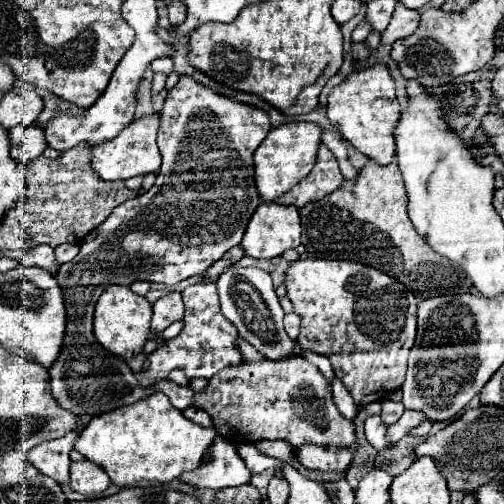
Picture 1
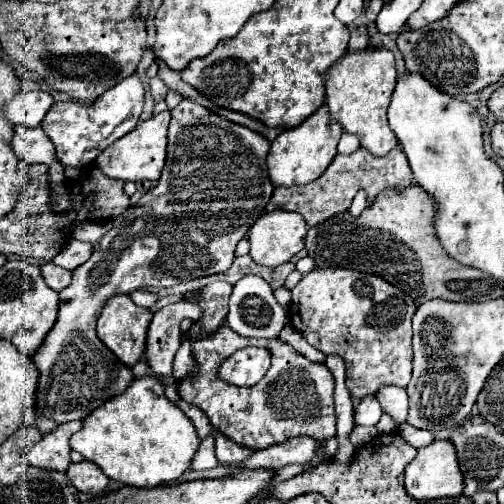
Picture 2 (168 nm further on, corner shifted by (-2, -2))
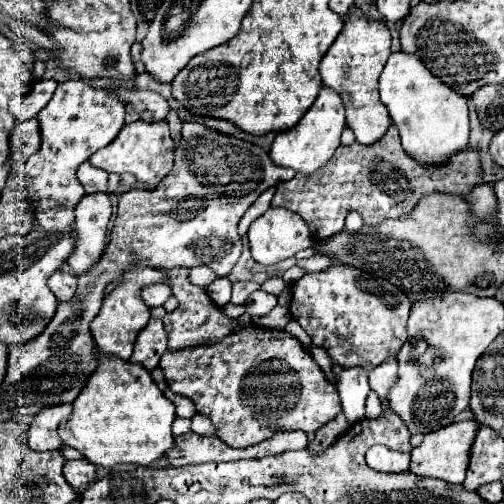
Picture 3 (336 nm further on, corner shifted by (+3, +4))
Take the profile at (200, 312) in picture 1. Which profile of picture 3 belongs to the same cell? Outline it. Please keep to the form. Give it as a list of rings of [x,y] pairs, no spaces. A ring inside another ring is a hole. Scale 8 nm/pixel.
[[[215,279],[207,291],[211,293],[211,299],[217,303],[217,305],[227,305],[229,299],[231,299],[231,281],[229,279]]]

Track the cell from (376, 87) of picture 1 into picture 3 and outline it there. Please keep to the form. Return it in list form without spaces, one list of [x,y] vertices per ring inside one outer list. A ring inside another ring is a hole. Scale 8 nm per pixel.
[[[349,13],[345,17],[343,31],[329,47],[329,53],[321,59],[319,65],[323,85],[335,89],[345,103],[347,127],[351,127],[357,141],[365,145],[379,141],[391,125],[387,107],[379,101],[379,87],[377,87],[377,79],[387,63],[387,57],[391,55],[389,47],[391,47],[391,33],[383,21]]]

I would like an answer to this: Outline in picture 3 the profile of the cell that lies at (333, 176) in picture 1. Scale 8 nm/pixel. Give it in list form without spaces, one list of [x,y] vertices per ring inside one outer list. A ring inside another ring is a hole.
[[[391,125],[385,137],[373,145],[361,145],[357,141],[347,147],[341,145],[319,173],[297,173],[291,181],[277,183],[271,207],[283,207],[301,215],[315,239],[327,239],[343,229],[345,217],[351,211],[357,211],[363,223],[373,227],[385,219],[407,217],[423,195],[439,191],[467,197],[475,185],[483,183],[481,175],[479,147],[469,145],[463,153],[455,153],[451,161],[443,161],[443,165],[423,165],[405,153],[399,131]]]

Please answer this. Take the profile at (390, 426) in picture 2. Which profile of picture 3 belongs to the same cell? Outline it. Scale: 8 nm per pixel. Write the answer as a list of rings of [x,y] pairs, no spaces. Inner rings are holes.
[[[371,391],[369,397],[367,397],[367,405],[365,405],[365,417],[373,419],[373,417],[377,417],[381,411],[383,411],[383,407],[381,407],[381,399],[377,397],[375,391]]]

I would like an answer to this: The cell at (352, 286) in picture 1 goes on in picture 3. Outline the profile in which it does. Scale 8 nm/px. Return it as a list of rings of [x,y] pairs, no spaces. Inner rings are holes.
[[[331,265],[327,271],[307,273],[291,291],[291,317],[299,321],[311,341],[323,347],[343,369],[363,367],[373,371],[387,357],[397,355],[407,341],[411,301],[389,281],[357,277],[357,269],[349,265]]]

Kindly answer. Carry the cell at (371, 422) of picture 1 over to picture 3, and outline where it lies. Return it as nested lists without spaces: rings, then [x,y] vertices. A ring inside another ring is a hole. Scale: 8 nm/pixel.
[[[343,369],[337,375],[337,391],[349,423],[365,417],[365,399],[369,395],[369,381],[365,369]]]

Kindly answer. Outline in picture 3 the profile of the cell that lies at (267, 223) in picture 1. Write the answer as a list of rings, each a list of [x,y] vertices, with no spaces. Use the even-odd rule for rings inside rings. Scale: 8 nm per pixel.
[[[271,207],[271,209],[267,209],[267,213],[257,217],[251,223],[247,237],[249,237],[249,245],[251,245],[251,255],[261,265],[275,265],[283,259],[293,257],[295,253],[299,253],[303,249],[313,247],[313,237],[305,225],[305,221],[299,215],[289,213],[289,209],[279,209],[279,207]]]

